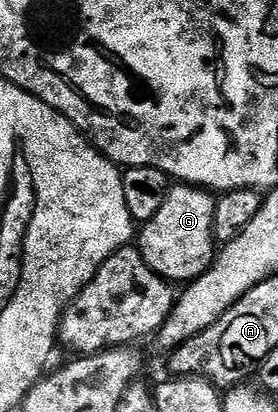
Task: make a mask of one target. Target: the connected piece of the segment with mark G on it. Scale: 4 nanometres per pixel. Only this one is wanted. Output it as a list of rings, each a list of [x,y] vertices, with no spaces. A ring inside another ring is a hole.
[[[178,182],[170,187],[168,198],[164,198],[164,203],[156,213],[156,218],[145,221],[136,236],[138,253],[142,255],[144,262],[148,262],[148,266],[152,266],[156,274],[160,274],[171,282],[177,282],[177,280],[189,282],[197,276],[203,276],[210,269],[216,255],[216,241],[212,230],[212,222],[216,214],[214,201],[215,197],[211,193],[204,188],[195,188],[193,184]]]

